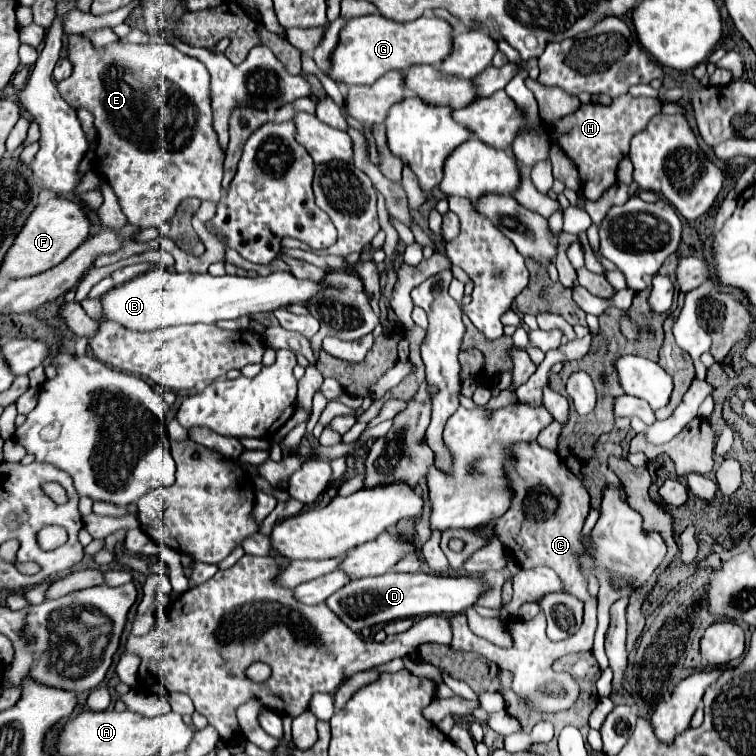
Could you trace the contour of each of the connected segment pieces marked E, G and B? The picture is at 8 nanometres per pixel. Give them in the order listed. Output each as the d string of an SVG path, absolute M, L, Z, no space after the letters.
M82 34L68 36L68 60L72 62L72 74L58 82L56 88L72 108L86 108L92 112L98 132L94 170L108 180L130 224L160 228L170 222L184 198L220 200L224 156L212 128L210 74L202 62L182 54L166 42L128 44L118 40L98 50Z
M380 14L358 16L346 22L340 30L338 44L330 56L328 78L352 84L376 82L382 74L390 70L406 70L414 64L438 66L452 50L452 26L436 16L422 16L414 22L392 22Z
M154 266L146 274L140 274L140 276L132 278L130 282L116 286L114 290L108 290L106 294L102 294L98 298L102 304L102 314L100 314L100 318L96 318L96 324L100 328L100 324L104 324L104 322L118 322L120 326L124 326L128 330L150 332L150 330L158 330L158 328L176 326L176 324L232 320L232 318L240 318L240 316L254 316L254 314L270 312L270 310L276 310L280 306L294 304L294 302L302 304L302 302L314 298L320 292L320 288L322 288L320 282L298 280L290 272L272 272L270 276L256 276L256 278L242 278L242 276L228 276L228 274L214 278L212 274L188 274L188 272L180 274L180 272L174 272L168 268Z

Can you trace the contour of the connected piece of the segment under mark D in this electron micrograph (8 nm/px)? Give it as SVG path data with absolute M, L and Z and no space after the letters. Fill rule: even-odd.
M388 572L382 576L368 576L362 580L348 582L342 590L334 592L326 606L346 626L354 632L360 632L366 626L386 624L398 618L414 618L414 616L428 616L428 614L458 614L464 612L468 606L474 606L480 594L486 590L486 584L480 582L478 576L464 576L464 578L448 578L448 576L432 576L432 574L396 574Z

